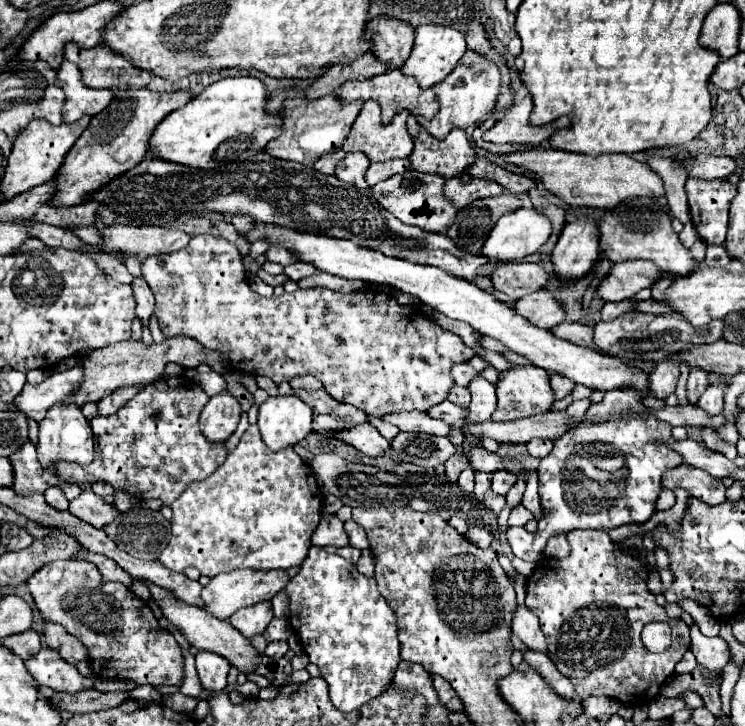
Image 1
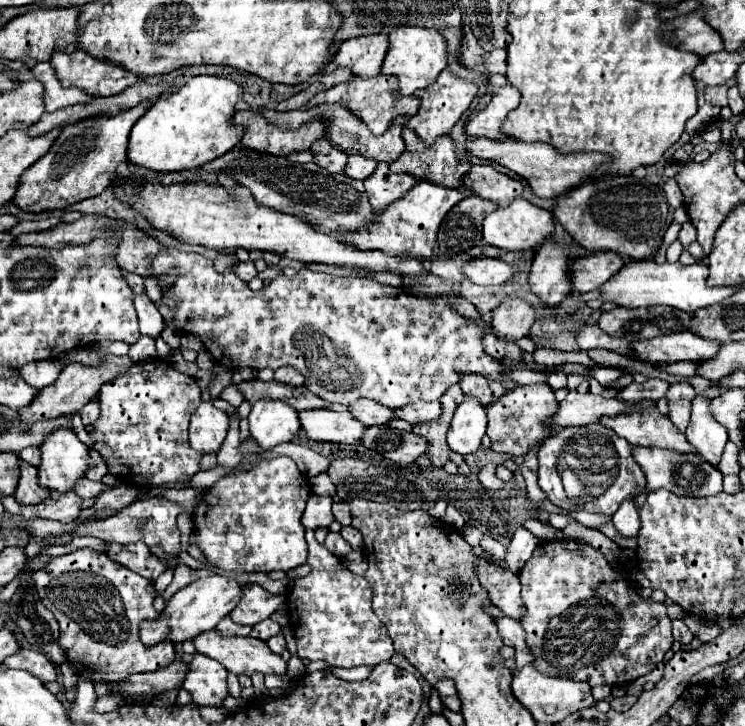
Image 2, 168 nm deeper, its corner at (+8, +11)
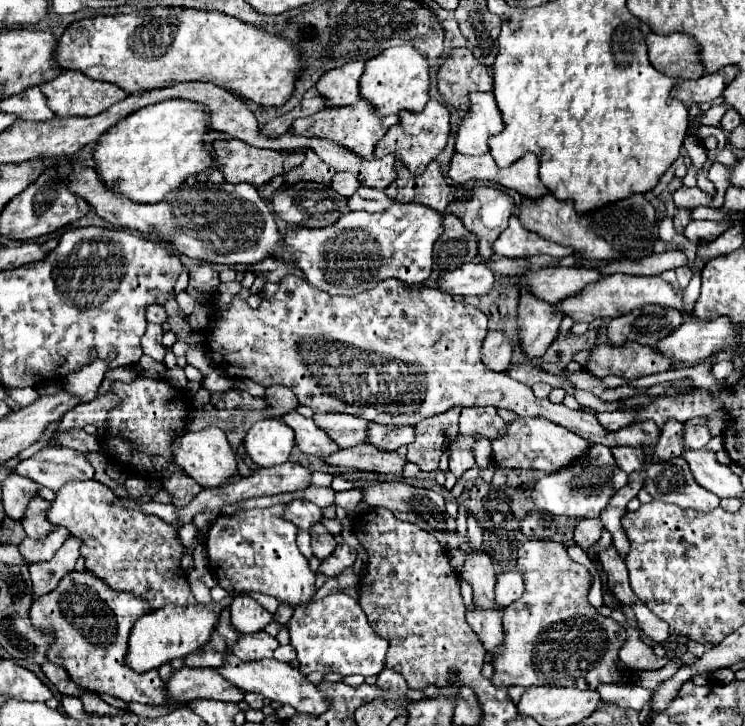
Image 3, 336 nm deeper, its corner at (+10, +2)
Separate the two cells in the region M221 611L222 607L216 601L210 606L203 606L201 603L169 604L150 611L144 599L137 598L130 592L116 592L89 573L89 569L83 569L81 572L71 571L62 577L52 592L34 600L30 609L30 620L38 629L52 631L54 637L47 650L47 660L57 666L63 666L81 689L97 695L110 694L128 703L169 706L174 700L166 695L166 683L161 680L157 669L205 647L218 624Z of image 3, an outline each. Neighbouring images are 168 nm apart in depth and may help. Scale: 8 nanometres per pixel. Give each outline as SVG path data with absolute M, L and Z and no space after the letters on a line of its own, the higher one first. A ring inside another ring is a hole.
M83 569L81 572L71 571L62 577L61 582L58 582L58 586L52 592L34 600L30 609L30 620L38 629L52 631L54 637L47 650L47 660L57 666L63 666L73 682L81 686L81 689L97 695L110 694L128 703L169 706L174 703L174 700L166 695L166 683L161 680L157 670L137 673L128 668L125 662L133 625L139 617L149 612L149 605L144 599L137 598L130 592L116 592L105 585L105 582L89 573L89 569Z
M215 601L210 606L203 606L201 603L197 605L169 604L143 614L137 619L130 632L125 657L126 666L137 673L150 672L205 647L205 643L210 640L218 624L221 611L222 607Z

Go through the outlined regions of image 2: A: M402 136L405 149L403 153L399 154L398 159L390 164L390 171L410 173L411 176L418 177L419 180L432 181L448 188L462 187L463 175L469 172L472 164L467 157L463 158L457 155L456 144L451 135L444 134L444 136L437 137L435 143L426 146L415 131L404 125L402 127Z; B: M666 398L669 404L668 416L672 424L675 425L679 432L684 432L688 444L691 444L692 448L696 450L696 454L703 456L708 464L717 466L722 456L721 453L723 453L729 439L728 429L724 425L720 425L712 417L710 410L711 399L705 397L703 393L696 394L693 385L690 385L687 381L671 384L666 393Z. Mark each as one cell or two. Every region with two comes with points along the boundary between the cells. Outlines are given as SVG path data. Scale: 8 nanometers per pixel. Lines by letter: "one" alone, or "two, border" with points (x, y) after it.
A: one
B: two, border (695, 393), (691, 401), (689, 420), (684, 432)

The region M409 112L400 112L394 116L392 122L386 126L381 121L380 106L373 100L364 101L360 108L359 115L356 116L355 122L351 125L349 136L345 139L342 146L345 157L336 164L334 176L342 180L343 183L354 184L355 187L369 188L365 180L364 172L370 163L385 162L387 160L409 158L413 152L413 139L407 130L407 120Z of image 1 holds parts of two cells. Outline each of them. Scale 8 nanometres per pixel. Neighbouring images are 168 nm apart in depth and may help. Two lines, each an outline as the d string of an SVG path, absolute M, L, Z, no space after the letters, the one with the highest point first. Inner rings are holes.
M373 100L364 101L360 108L359 115L351 125L349 136L345 139L342 150L345 153L361 152L370 160L370 163L385 162L387 160L409 158L413 152L413 139L407 130L407 120L409 112L400 112L394 116L392 122L386 126L381 121L380 106Z
M361 152L346 153L339 164L336 164L334 176L343 183L354 184L359 188L369 188L364 176L369 164L370 160Z

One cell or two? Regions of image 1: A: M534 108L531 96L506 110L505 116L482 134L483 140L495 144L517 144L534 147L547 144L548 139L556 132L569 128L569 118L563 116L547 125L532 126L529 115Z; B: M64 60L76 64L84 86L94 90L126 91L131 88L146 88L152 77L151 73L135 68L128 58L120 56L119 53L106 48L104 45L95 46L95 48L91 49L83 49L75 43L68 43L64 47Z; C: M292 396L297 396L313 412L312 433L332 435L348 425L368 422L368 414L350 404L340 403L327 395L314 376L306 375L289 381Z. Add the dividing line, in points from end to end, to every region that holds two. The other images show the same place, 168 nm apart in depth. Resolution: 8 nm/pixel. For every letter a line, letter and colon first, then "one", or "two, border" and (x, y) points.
A: one
B: one
C: two, border (292, 389), (307, 390), (321, 389)

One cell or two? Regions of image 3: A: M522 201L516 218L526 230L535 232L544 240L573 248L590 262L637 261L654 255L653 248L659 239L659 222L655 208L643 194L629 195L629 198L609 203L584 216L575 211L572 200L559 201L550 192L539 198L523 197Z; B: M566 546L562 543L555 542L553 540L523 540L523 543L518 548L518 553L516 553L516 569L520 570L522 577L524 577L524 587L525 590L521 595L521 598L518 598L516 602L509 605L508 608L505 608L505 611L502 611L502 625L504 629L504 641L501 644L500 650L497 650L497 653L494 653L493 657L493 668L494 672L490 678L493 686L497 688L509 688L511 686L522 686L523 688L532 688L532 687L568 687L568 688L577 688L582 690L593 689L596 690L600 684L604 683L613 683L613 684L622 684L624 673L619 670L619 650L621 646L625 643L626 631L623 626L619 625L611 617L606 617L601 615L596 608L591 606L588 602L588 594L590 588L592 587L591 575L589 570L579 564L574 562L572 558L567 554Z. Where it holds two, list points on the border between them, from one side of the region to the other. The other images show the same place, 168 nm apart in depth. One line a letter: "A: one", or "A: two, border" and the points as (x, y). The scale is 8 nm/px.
A: one
B: one

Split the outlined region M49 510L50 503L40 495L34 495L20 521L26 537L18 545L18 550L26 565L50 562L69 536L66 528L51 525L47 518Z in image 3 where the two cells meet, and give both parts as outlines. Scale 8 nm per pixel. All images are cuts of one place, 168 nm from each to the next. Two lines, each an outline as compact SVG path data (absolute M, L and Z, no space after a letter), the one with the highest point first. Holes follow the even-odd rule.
M34 495L30 499L29 507L26 507L25 517L20 521L25 529L26 537L43 539L54 529L47 518L49 510L50 503L40 495Z
M56 526L46 535L46 538L34 539L25 537L21 544L18 545L18 550L26 565L50 562L68 536L69 532L66 528Z

